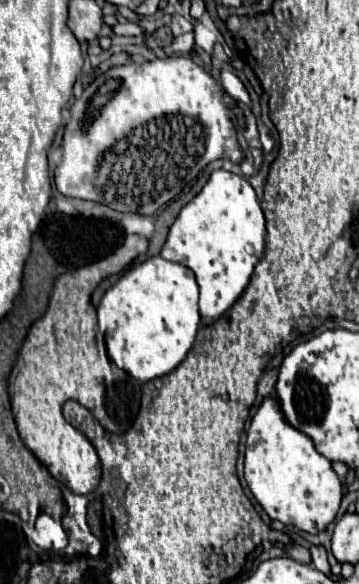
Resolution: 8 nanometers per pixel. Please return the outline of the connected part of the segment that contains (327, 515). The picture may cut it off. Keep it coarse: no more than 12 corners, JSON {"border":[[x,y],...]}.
{"border":[[274,398],[252,418],[244,478],[272,520],[320,534],[342,482]]}

